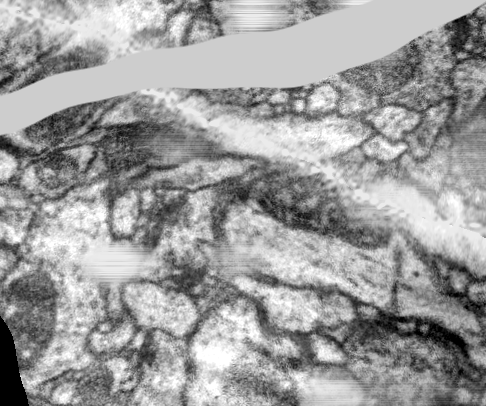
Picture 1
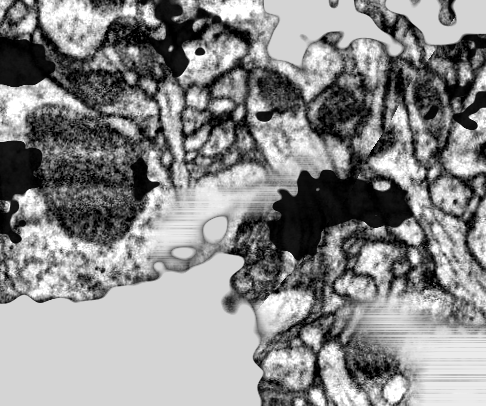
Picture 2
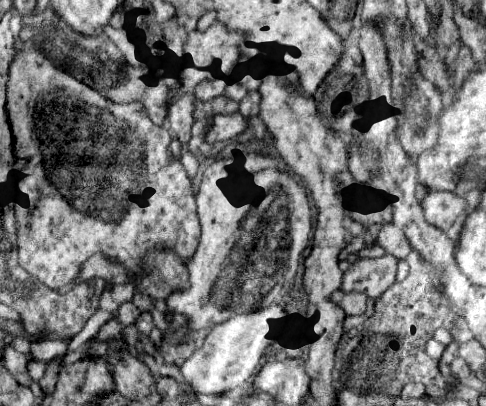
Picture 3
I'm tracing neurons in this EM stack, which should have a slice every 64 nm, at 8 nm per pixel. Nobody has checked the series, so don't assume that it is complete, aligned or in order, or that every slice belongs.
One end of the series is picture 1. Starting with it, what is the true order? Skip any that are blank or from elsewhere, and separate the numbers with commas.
1, 3, 2

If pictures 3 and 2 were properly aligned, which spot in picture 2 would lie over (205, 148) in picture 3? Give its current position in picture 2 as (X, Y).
(195, 162)

